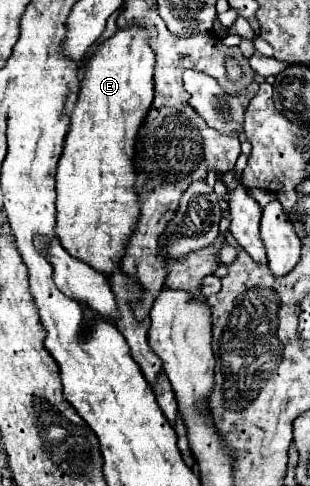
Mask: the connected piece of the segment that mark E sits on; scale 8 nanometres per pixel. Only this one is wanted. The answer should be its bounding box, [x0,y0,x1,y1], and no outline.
[56,28,154,276]

